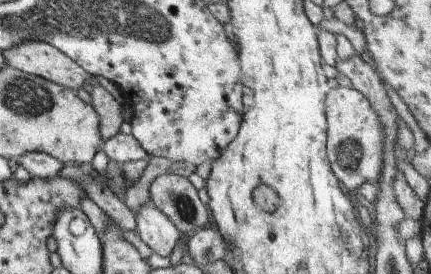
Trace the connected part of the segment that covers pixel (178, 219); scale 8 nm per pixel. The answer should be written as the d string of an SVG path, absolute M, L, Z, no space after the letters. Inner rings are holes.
M159 174L143 196L166 215L185 238L210 224L207 205L199 200L197 190L185 176Z

